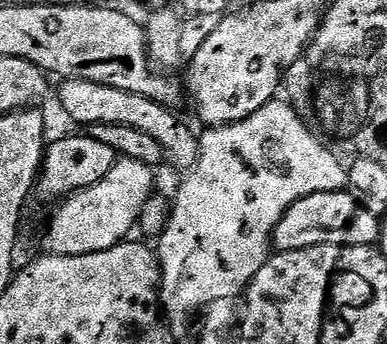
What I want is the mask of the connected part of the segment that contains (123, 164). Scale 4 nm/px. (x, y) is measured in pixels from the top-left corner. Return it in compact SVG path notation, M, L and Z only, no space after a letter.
M119 158L114 168L96 185L86 187L65 200L50 223L46 243L55 255L87 255L112 249L123 242L138 223L150 194L154 191L154 174L147 163Z

